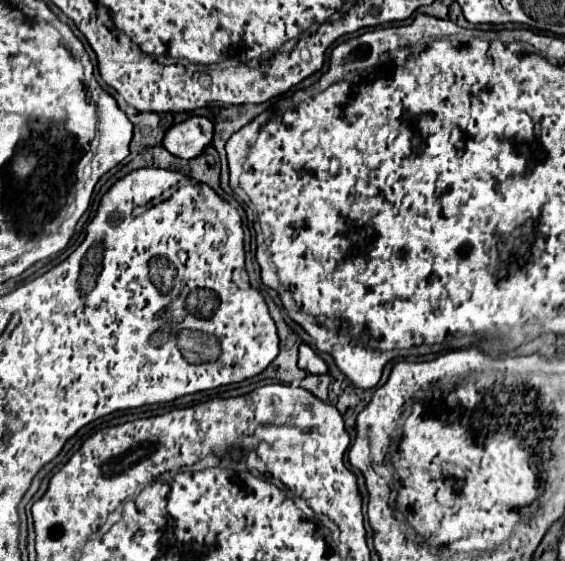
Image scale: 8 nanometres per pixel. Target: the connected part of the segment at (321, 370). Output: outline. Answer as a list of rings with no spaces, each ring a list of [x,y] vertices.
[[[301,344],[299,348],[299,368],[309,374],[327,374],[325,360],[307,344]]]

